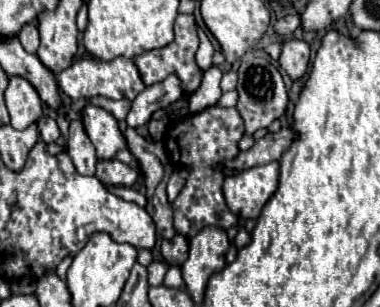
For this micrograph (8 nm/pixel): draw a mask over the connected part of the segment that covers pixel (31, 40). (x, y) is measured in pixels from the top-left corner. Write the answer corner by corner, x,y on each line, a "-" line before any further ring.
25,24
21,30
19,30
19,40
23,44
23,48
31,54
37,52
37,46
39,46
39,34
37,34
37,26
35,24

